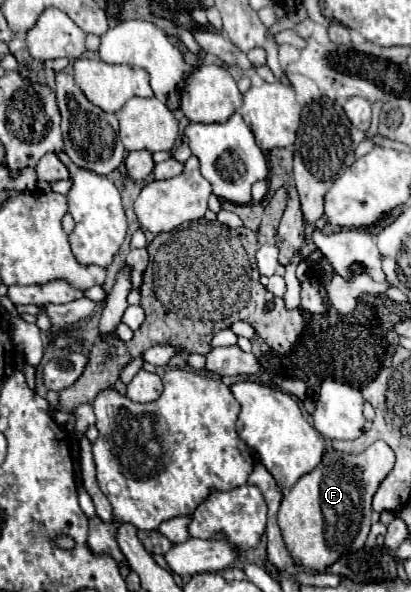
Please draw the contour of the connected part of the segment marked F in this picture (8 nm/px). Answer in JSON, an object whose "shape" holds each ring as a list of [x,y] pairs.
{"shape":[[[375,441],[369,449],[365,449],[359,455],[339,453],[333,447],[327,447],[323,453],[323,461],[307,475],[303,475],[291,491],[283,497],[281,509],[279,509],[279,527],[283,531],[283,539],[287,543],[287,549],[291,551],[291,557],[299,559],[299,563],[305,569],[321,571],[329,565],[333,565],[343,553],[357,551],[365,545],[369,529],[371,529],[371,501],[377,493],[379,485],[383,483],[383,477],[391,473],[395,465],[395,453],[385,441]]]}

